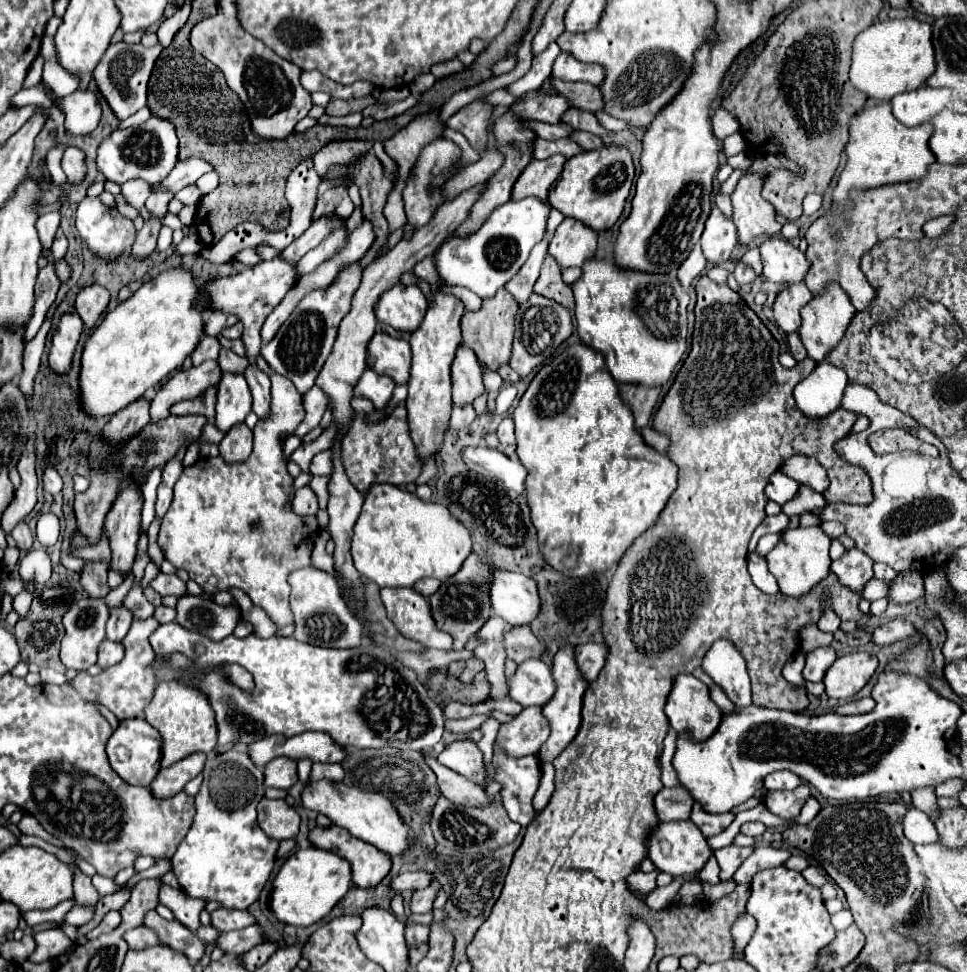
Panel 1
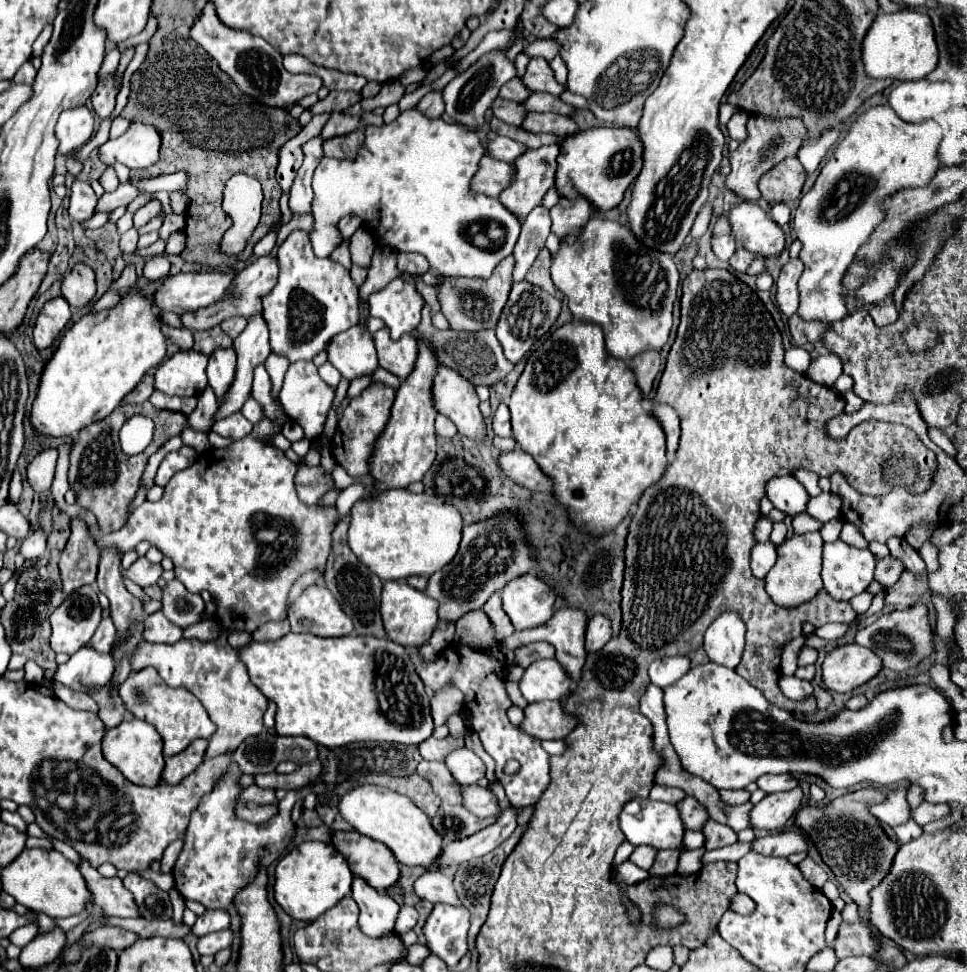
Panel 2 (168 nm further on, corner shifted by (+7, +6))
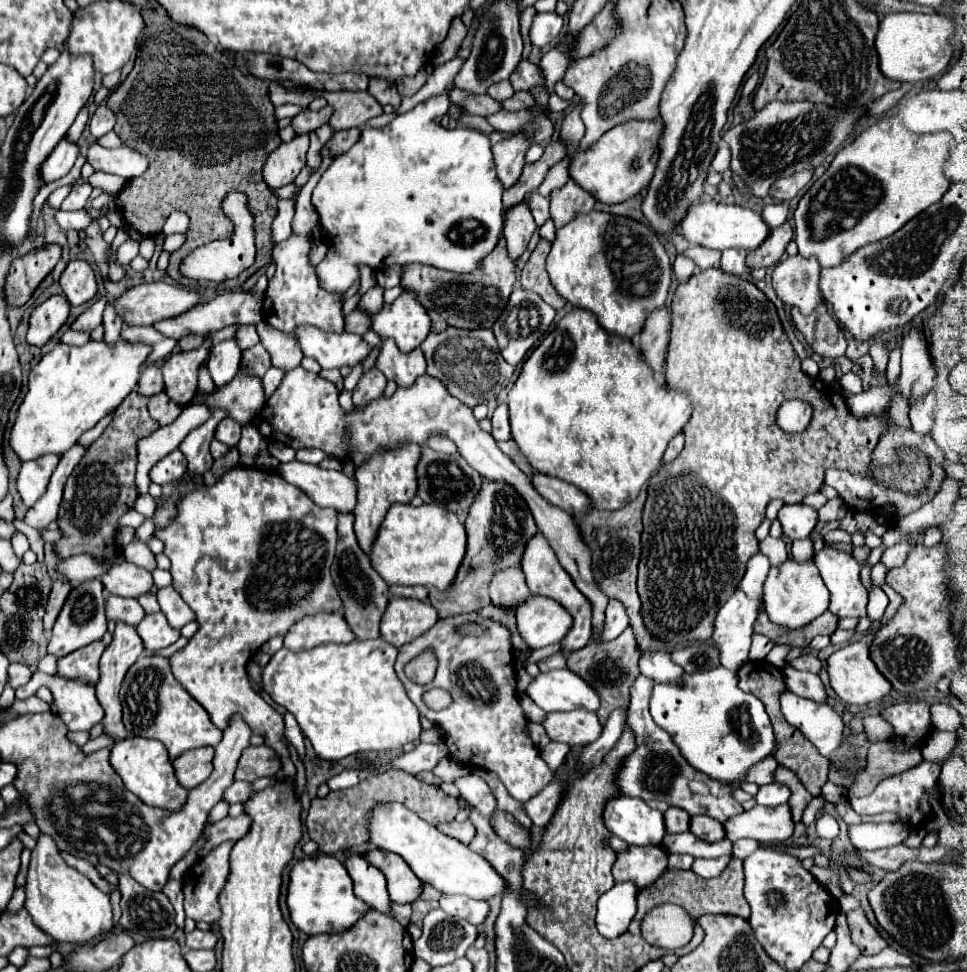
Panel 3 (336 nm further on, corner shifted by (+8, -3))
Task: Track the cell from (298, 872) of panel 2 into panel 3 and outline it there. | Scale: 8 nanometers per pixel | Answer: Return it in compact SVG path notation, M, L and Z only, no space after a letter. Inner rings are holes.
M330 854L306 856L292 866L286 904L290 910L292 924L308 936L322 932L330 932L330 934L342 932L370 910L360 898L354 896L352 878L348 876L346 866L336 856Z

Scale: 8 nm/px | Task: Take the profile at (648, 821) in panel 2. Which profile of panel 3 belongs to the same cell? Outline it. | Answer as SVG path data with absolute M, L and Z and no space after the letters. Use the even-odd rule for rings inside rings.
M620 796L606 804L604 824L630 846L660 846L666 834L664 814L630 796Z

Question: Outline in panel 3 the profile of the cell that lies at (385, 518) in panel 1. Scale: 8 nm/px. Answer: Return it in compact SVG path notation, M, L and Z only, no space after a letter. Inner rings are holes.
M394 504L390 506L378 536L370 548L370 564L388 584L422 584L436 586L444 590L454 580L458 562L466 552L466 530L456 514L442 510L440 506L412 506L412 504Z

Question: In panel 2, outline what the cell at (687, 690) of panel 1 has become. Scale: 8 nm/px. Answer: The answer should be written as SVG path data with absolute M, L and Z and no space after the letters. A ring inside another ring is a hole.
M661 657L649 665L651 683L667 687L689 671L689 657Z

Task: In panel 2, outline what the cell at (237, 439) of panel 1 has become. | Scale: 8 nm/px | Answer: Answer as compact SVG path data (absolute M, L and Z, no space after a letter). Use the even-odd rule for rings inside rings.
M233 413L213 425L215 433L231 439L243 439L247 437L247 433L251 433L251 429L253 429L253 423L249 423L241 413Z

